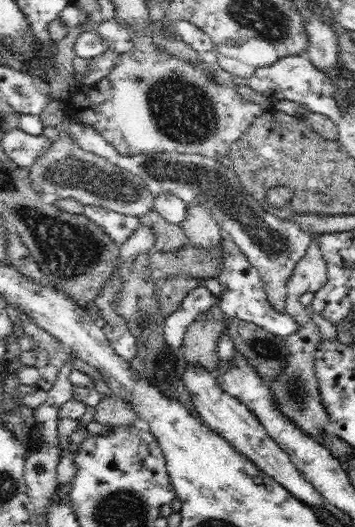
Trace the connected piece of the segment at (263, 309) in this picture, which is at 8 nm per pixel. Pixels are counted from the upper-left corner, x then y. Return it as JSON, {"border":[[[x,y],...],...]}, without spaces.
{"border":[[[226,235],[220,245],[220,259],[222,259],[223,268],[220,276],[218,276],[222,289],[218,305],[227,318],[236,317],[240,321],[257,324],[266,332],[284,338],[299,327],[288,313],[274,310],[264,292],[264,285],[259,272],[248,262],[237,244]]]}

